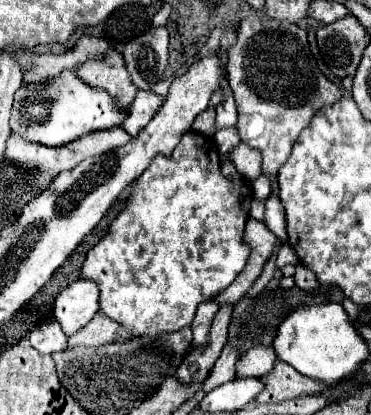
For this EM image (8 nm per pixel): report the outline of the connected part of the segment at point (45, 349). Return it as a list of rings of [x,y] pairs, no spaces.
[[[45,322],[37,326],[29,334],[29,342],[39,354],[53,354],[67,348],[67,336],[59,322]]]

